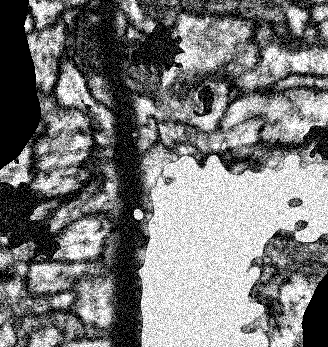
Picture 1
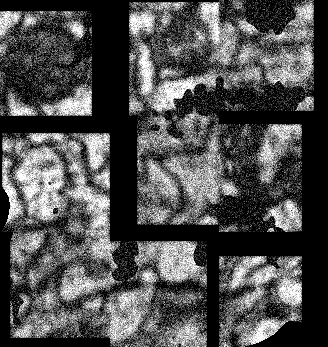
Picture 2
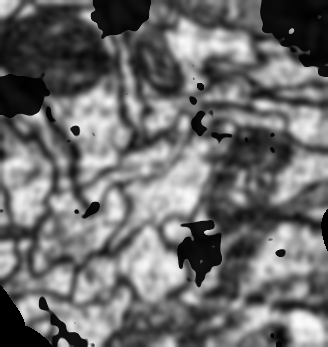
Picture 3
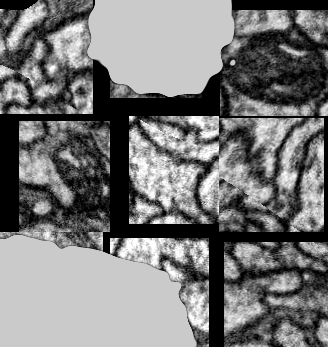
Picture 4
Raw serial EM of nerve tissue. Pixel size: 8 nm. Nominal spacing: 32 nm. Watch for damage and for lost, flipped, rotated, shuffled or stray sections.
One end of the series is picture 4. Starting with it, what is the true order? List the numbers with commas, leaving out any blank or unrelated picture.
4, 1, 2, 3

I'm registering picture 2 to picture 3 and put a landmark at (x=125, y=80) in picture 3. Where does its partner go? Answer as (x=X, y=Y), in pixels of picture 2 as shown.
(x=137, y=72)

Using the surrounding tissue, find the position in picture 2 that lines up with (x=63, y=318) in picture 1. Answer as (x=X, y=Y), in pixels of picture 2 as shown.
(x=98, y=319)

